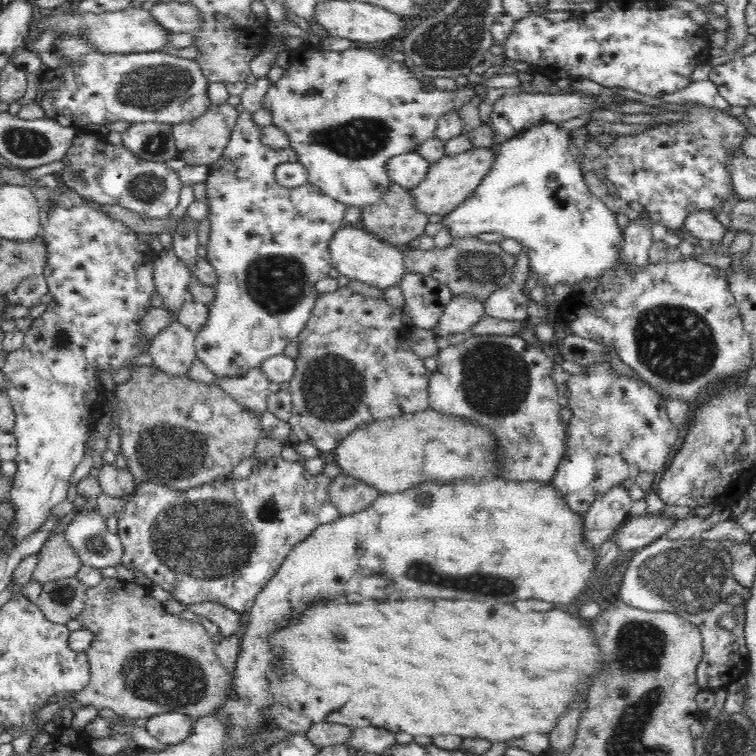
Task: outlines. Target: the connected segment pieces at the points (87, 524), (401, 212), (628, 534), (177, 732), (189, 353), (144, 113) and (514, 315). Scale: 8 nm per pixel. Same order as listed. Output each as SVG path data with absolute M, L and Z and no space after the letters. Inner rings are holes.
M78 502L76 514L70 520L70 524L65 526L61 537L66 541L66 544L76 554L82 565L92 568L101 569L106 566L115 566L120 562L121 554L123 553L124 545L122 544L119 534L112 532L108 526L107 517L102 512L98 503L94 508L81 508L81 502Z
M390 181L381 195L371 203L364 203L360 207L360 226L379 239L392 245L402 247L415 238L424 235L424 227L428 223L428 216L415 212L411 208L411 198L406 188Z
M630 513L608 539L621 551L640 549L666 534L674 522L673 519L664 519L657 515L633 516Z
M165 712L148 718L148 732L165 745L184 740L192 728L193 716L183 712Z
M178 321L170 323L146 351L152 358L152 364L164 375L185 378L196 360L194 334Z
M74 39L54 42L55 49L60 56L72 58L72 62L68 66L56 69L47 68L40 75L34 103L42 109L45 119L55 120L62 126L79 129L88 124L110 124L110 122L120 122L120 120L131 123L164 123L173 126L194 120L210 106L206 95L208 84L200 67L191 59L159 50L144 51L134 55L103 56L95 52L92 47Z
M511 283L504 284L492 291L485 300L486 314L503 319L525 319L528 298Z

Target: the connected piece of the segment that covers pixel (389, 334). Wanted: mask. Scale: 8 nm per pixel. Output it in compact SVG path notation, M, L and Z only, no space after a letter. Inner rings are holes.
M349 286L339 287L332 292L321 294L316 299L312 307L312 314L307 320L304 330L301 330L295 340L298 343L298 352L294 358L295 367L292 380L290 380L290 416L288 416L288 424L290 424L290 436L296 438L299 444L310 444L314 446L319 453L333 452L334 448L356 428L370 424L382 418L390 418L400 414L414 414L422 412L429 408L429 383L431 382L433 373L426 369L423 359L414 354L411 349L408 350L378 350L380 346L392 346L398 344L398 336L406 334L406 326L402 324L402 316L406 316L406 310L403 305L390 305L382 297L362 296L358 292L350 289Z

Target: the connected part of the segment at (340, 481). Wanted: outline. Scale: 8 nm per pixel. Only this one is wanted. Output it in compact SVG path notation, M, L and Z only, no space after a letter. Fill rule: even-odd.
M344 473L329 480L325 498L332 507L342 514L352 514L368 508L378 492L367 484L357 481Z

